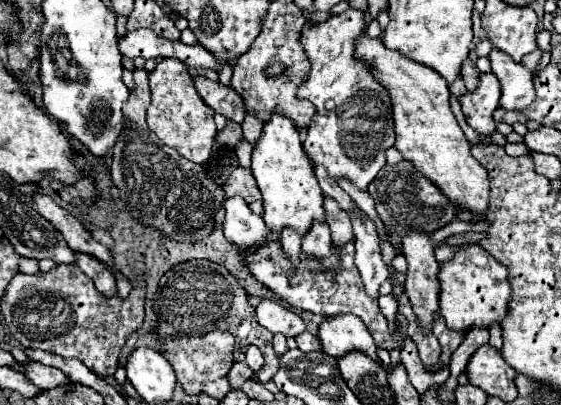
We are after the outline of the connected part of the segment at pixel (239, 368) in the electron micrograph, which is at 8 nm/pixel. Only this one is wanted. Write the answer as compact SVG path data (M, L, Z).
M241 360L241 362L233 364L233 368L231 368L231 372L229 372L227 378L229 378L229 382L231 382L233 388L241 388L243 382L249 380L251 376L253 376L253 370L245 364L245 360Z

